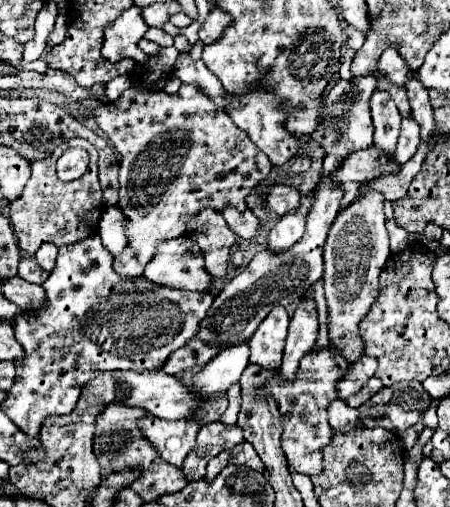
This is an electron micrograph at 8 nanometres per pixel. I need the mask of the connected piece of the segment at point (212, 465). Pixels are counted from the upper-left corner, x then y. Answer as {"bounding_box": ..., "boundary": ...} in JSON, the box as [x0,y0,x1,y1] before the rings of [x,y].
{"bounding_box":[204,441,264,481],"boundary":[[[242,441],[228,451],[220,451],[214,459],[210,459],[204,481],[212,481],[216,477],[216,473],[220,473],[226,465],[246,465],[258,473],[264,473],[264,463],[260,461],[260,457],[252,449],[252,445],[248,445],[248,441]]]}

